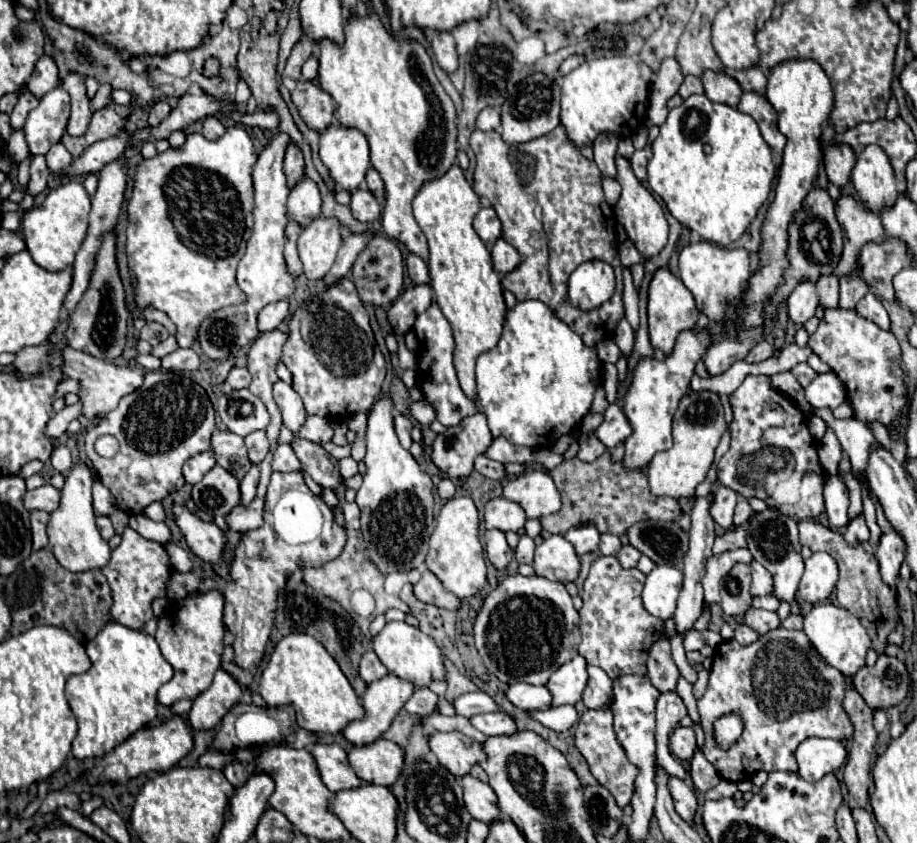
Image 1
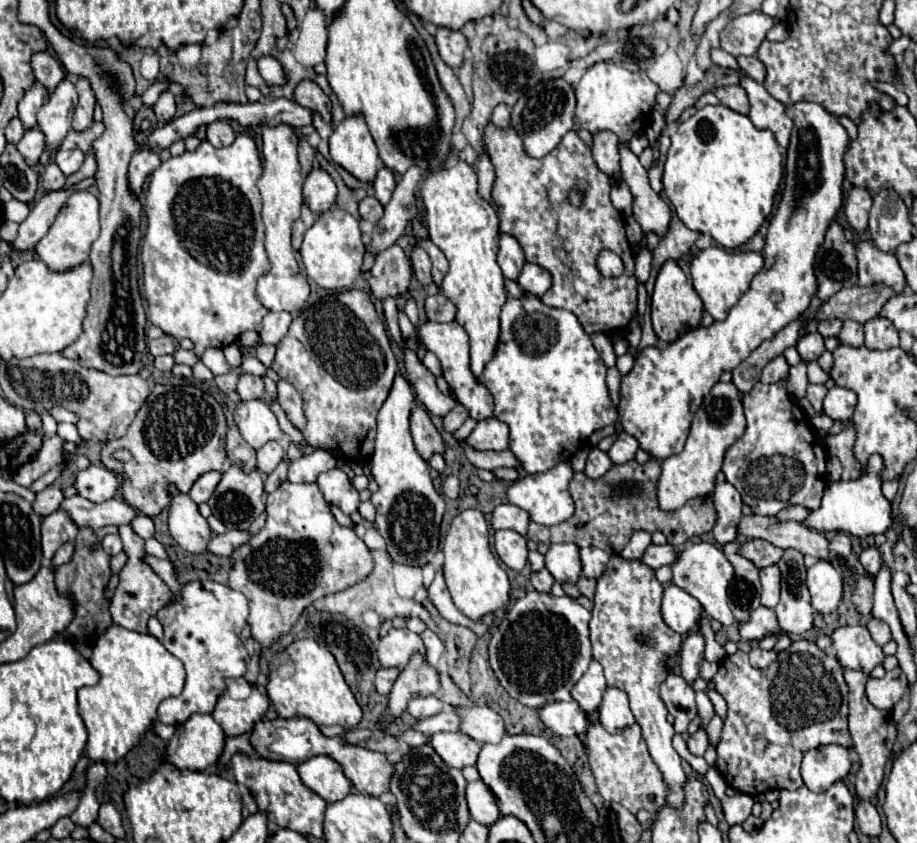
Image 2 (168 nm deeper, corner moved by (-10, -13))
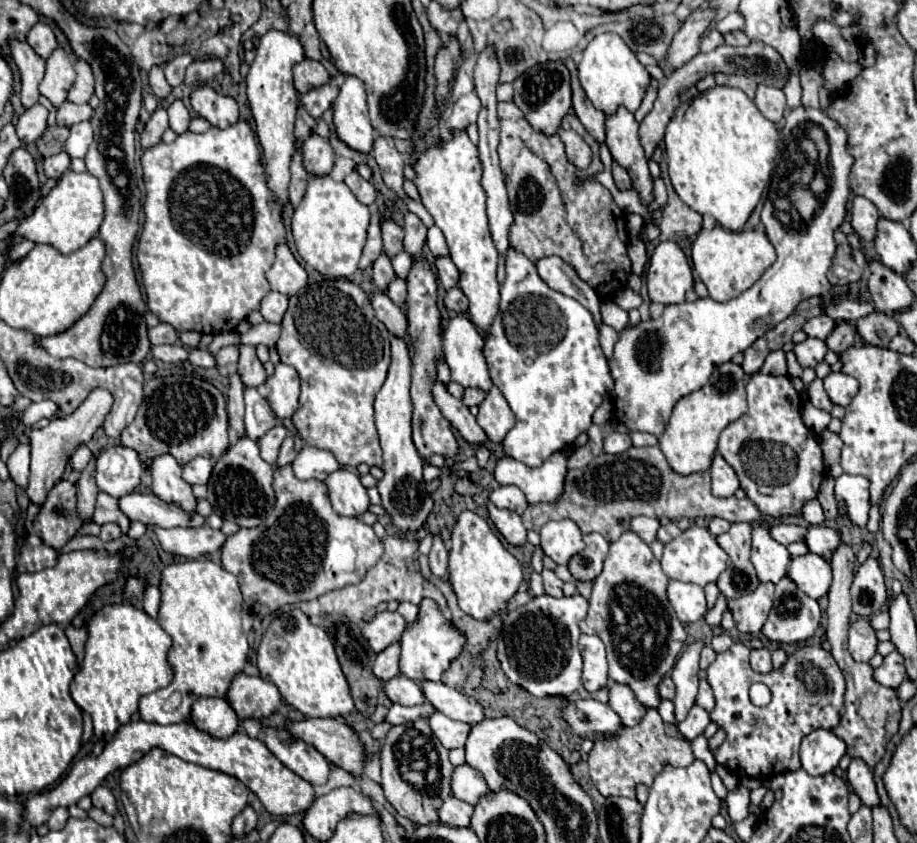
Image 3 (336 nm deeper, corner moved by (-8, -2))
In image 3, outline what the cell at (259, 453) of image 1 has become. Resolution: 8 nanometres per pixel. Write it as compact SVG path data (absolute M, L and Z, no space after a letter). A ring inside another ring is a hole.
M275 426L275 428L271 428L265 436L261 436L261 438L257 440L259 450L261 450L261 458L263 458L265 462L269 462L271 466L275 464L275 456L279 454L279 448L281 448L281 442L283 442L285 434L287 434L287 432L285 432L283 426Z

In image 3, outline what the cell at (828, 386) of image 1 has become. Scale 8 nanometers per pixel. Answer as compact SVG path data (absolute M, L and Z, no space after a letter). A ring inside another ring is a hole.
M835 372L825 378L825 392L829 394L833 404L847 406L857 390L859 390L859 382L843 372Z

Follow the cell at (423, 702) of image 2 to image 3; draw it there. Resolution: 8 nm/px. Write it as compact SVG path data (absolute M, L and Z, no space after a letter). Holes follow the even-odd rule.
M395 676L389 682L385 682L385 694L391 702L403 704L403 706L415 706L425 702L425 694L421 690L421 684L415 680L409 680L405 676Z

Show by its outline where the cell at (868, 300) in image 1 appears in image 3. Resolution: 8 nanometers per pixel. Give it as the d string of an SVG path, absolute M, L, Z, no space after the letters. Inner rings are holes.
M873 312L865 318L859 318L855 322L855 326L867 344L875 344L875 346L883 346L883 348L889 346L893 336L899 334L899 324L895 322L895 318L889 314L883 314L883 312Z

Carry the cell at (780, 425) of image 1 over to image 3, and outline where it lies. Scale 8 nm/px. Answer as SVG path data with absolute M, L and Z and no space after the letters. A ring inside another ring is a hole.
M755 372L747 382L747 402L747 414L721 432L719 452L763 514L771 518L799 514L803 502L817 496L825 478L819 436L803 424L801 398L789 376Z

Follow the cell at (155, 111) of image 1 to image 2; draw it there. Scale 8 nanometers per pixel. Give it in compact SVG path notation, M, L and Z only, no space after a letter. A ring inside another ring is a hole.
M165 91L161 93L161 97L157 99L157 103L153 105L153 111L155 111L155 117L159 121L171 121L175 111L177 111L177 103L175 103L175 95L171 91Z

